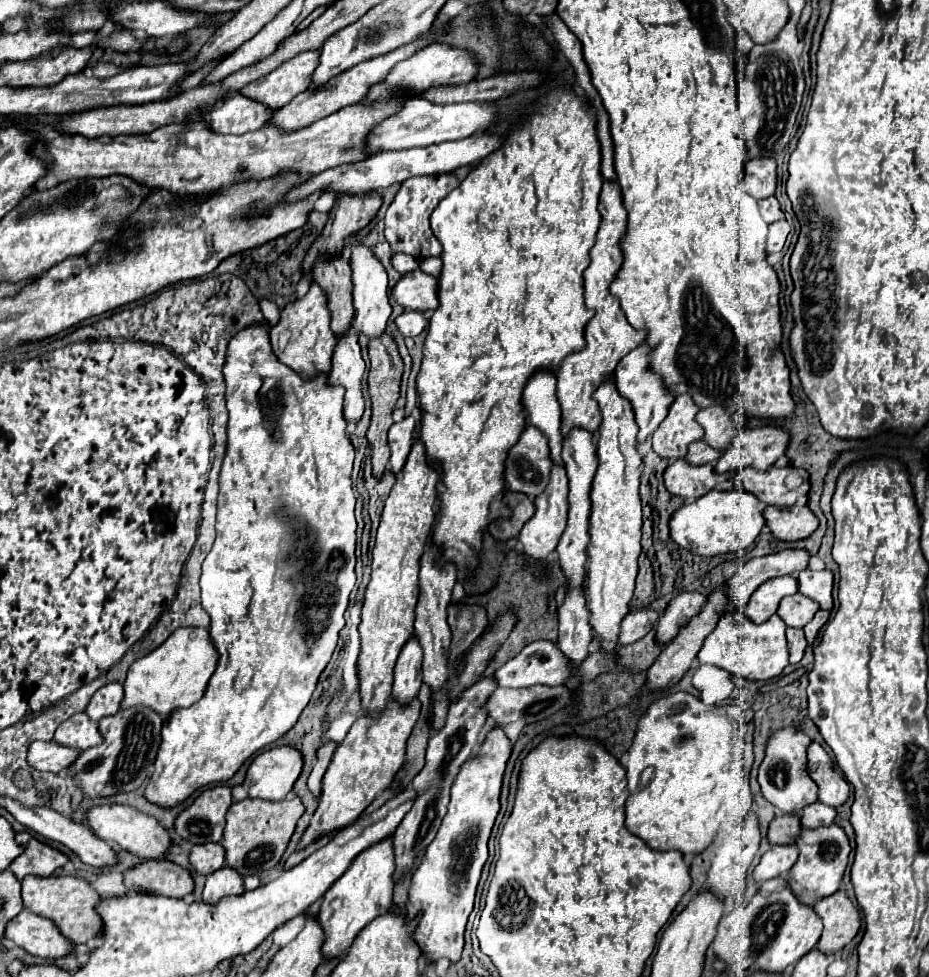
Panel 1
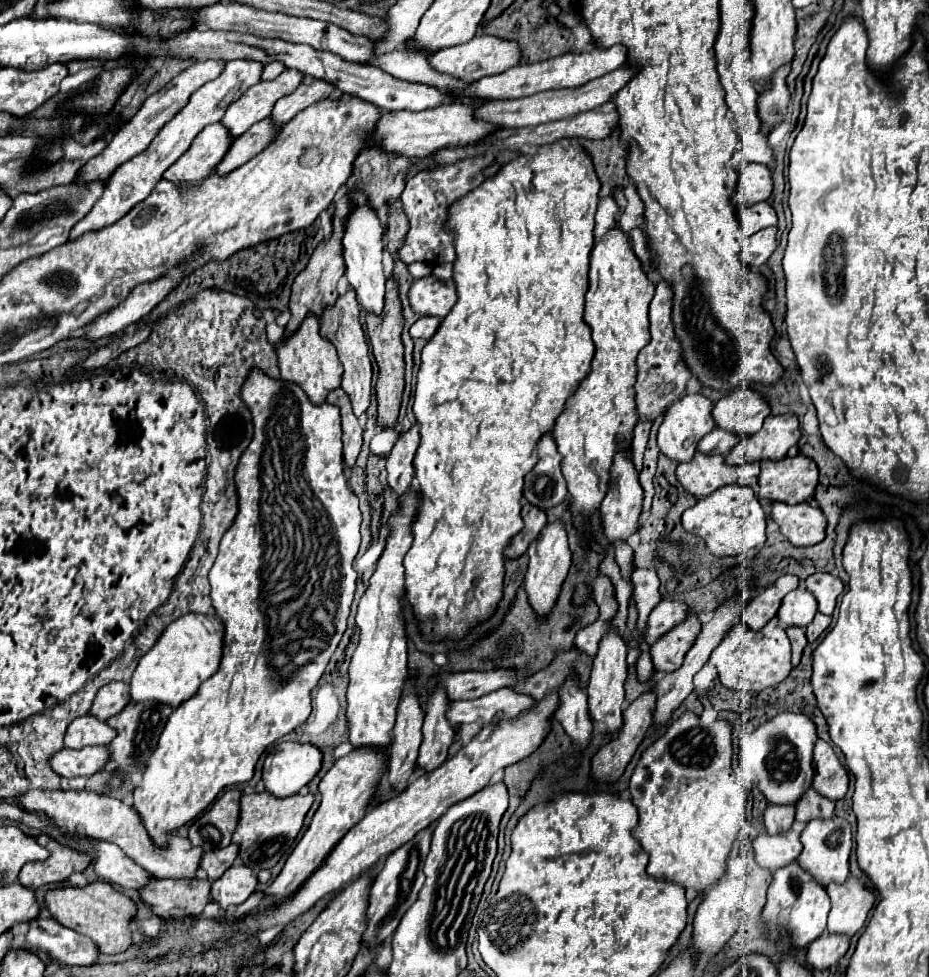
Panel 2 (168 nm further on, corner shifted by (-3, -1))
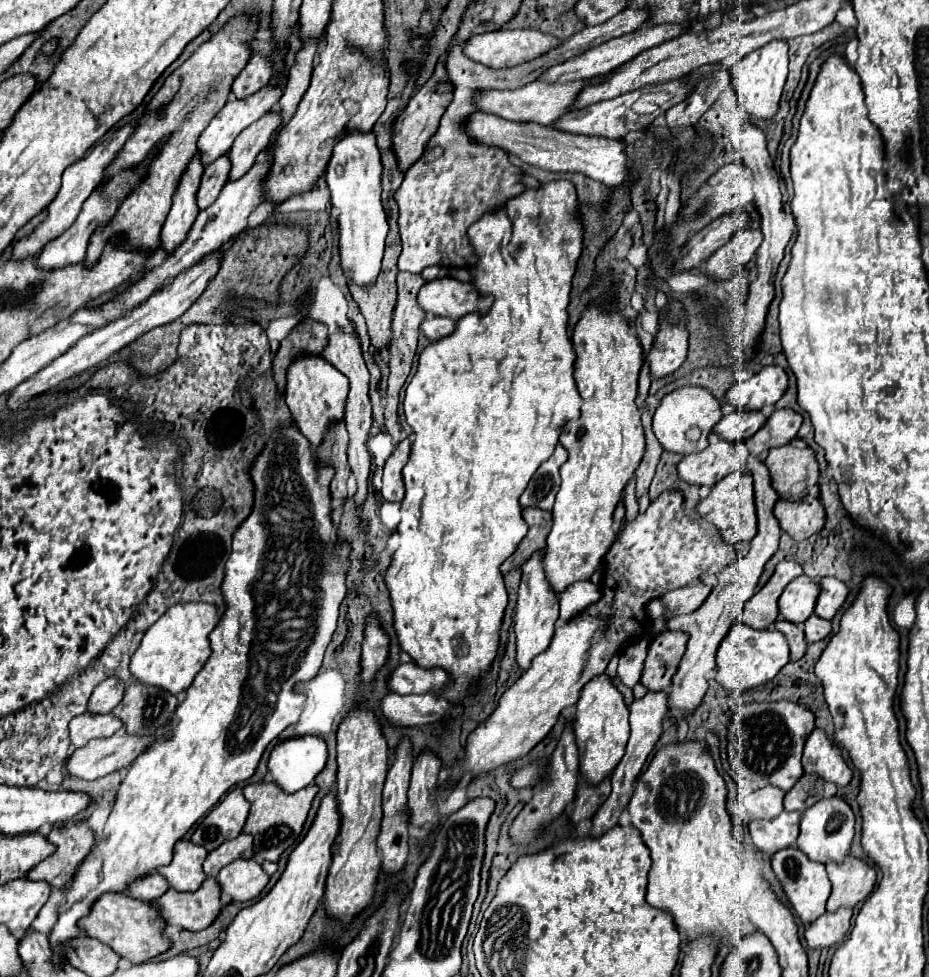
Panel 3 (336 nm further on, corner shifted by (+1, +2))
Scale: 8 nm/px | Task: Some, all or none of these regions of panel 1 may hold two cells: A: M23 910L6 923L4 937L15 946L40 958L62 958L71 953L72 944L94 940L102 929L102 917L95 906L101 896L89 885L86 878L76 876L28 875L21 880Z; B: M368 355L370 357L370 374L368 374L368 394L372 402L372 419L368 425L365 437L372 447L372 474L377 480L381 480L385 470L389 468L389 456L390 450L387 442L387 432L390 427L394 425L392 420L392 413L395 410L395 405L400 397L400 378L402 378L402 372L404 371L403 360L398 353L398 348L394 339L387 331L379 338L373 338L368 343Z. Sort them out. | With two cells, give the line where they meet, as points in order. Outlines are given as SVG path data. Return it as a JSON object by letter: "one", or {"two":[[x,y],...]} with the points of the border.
{"A":{"two":[[23,909],[29,909],[47,917],[71,944]]},"B":"one"}

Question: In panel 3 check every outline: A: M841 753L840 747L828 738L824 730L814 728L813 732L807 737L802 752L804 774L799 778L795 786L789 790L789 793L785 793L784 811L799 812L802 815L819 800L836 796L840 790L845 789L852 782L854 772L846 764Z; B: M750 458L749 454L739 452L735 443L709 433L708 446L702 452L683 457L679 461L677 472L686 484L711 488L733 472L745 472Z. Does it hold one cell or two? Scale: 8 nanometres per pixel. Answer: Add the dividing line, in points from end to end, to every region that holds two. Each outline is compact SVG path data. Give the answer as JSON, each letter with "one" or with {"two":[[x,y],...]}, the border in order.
{"A":{"two":[[804,773],[808,772],[818,775],[822,779],[831,782],[839,790]]},"B":"one"}

